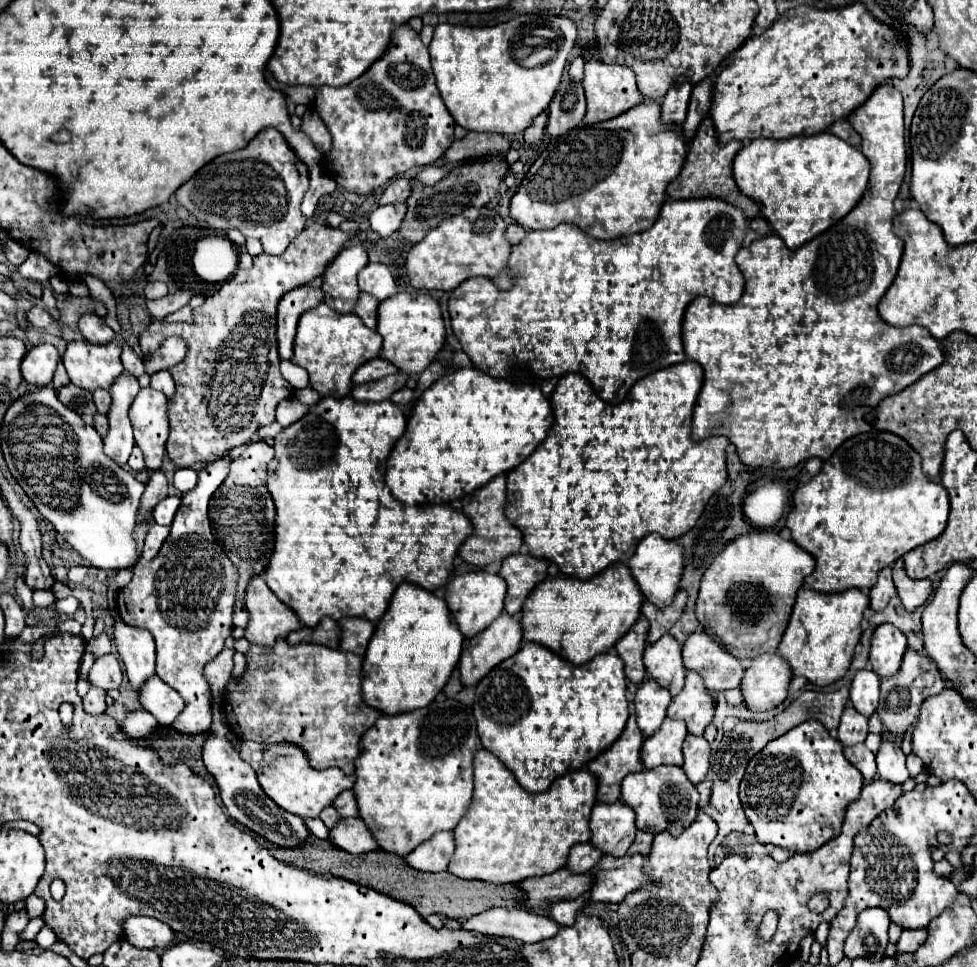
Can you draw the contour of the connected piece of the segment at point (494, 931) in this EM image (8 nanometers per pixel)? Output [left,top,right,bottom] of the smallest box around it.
[461,908,559,944]

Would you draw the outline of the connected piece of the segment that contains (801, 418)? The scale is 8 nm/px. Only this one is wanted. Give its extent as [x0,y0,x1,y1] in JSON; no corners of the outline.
[683,84,945,468]

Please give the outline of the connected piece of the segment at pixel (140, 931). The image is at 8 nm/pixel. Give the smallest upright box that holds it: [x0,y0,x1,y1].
[123,916,177,948]

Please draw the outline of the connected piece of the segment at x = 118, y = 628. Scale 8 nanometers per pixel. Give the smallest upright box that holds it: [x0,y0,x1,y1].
[115,622,155,690]

